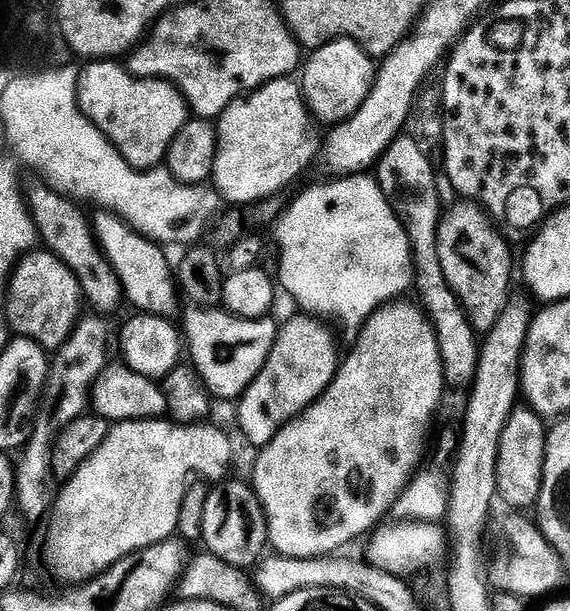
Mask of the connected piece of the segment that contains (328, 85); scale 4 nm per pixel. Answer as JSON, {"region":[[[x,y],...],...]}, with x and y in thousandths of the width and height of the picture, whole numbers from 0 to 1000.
{"region":[[[588,64],[568,77],[544,85],[546,98],[530,111],[528,147],[540,182],[561,203],[586,205],[619,191],[651,151],[661,121],[653,92],[632,80],[616,64]]]}

